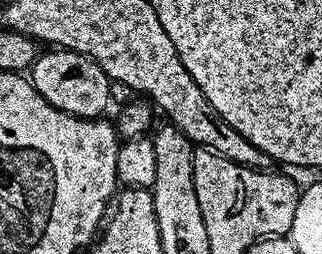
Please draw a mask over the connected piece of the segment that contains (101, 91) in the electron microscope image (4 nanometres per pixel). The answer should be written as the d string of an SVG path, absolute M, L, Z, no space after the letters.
M45 50L38 55L31 69L31 83L33 88L51 106L63 110L72 116L78 116L80 120L96 120L102 115L101 112L109 104L109 88L111 81L108 74L101 69L91 58L87 58L78 52L66 52L64 50Z

